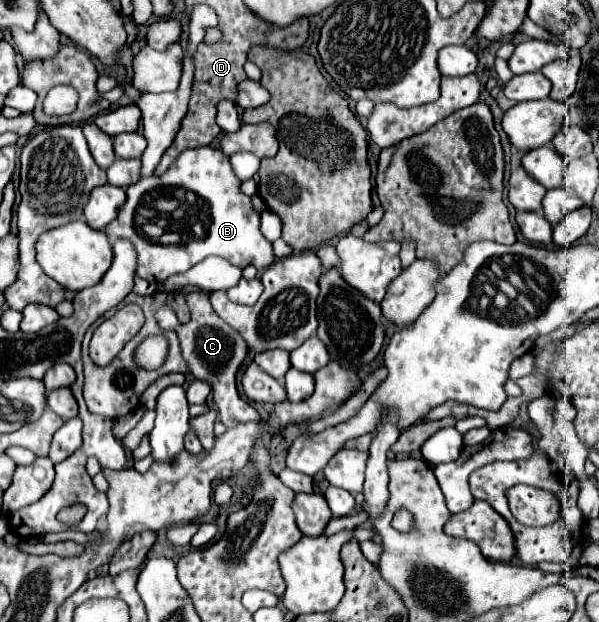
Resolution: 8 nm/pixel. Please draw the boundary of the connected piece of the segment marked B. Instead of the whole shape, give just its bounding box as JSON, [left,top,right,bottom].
[106,146,276,284]

